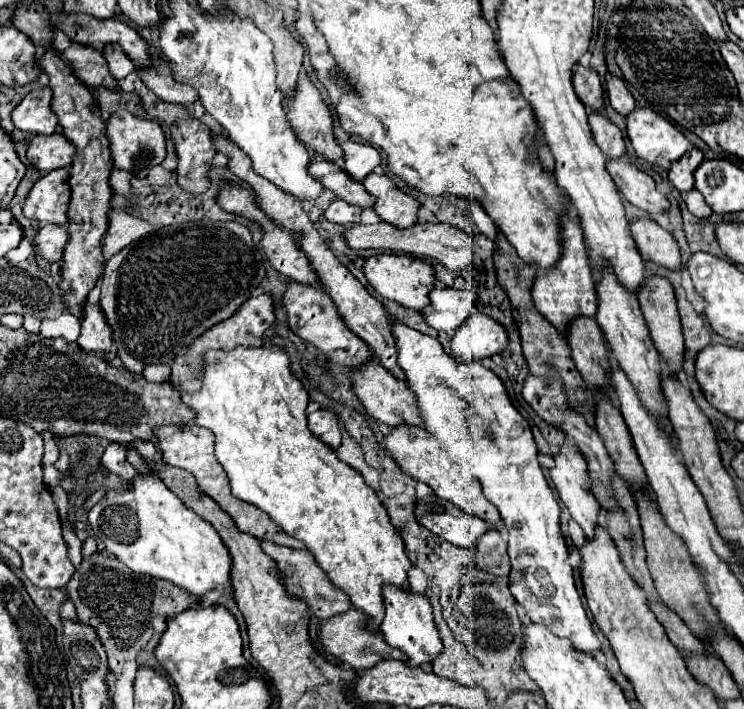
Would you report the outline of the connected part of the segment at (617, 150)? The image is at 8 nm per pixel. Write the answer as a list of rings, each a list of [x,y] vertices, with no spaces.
[[[591,112],[589,126],[591,126],[591,132],[593,132],[597,146],[601,148],[601,152],[607,158],[621,158],[625,154],[625,142],[623,142],[621,130],[605,114]]]

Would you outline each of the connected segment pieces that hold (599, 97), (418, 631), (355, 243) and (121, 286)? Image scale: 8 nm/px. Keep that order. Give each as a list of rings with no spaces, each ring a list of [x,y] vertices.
[[[575,64],[573,68],[573,88],[579,100],[589,110],[601,110],[603,108],[603,88],[597,72],[591,66]]]
[[[385,586],[383,600],[385,600],[385,618],[381,622],[381,632],[387,644],[405,652],[409,668],[421,668],[427,662],[435,662],[435,658],[443,652],[443,642],[433,624],[429,600],[415,592],[411,594],[403,592],[401,588],[395,588],[395,586]]]
[[[379,222],[379,224],[369,224],[369,226],[351,226],[345,232],[345,240],[351,248],[361,250],[361,248],[375,248],[375,250],[393,250],[393,252],[403,252],[411,254],[417,258],[433,258],[445,266],[445,270],[451,272],[465,272],[465,252],[469,252],[471,246],[471,236],[467,236],[463,230],[435,222],[435,224],[415,224],[411,228],[395,228],[393,224]]]
[[[197,220],[147,234],[115,254],[101,280],[101,308],[113,328],[117,356],[135,374],[145,364],[169,364],[191,340],[249,300],[263,278],[263,254],[239,222]]]

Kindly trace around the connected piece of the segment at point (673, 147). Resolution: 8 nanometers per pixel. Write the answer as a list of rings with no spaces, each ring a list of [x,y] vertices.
[[[635,108],[625,122],[637,156],[651,164],[669,168],[669,164],[693,148],[681,130],[677,130],[651,108]]]

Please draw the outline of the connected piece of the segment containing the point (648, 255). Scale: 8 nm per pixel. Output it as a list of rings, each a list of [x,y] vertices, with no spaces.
[[[649,216],[635,218],[629,226],[631,226],[629,232],[631,232],[635,246],[637,246],[643,260],[657,262],[657,264],[671,268],[671,270],[681,268],[677,242],[673,240],[673,236],[665,228],[661,228]]]

